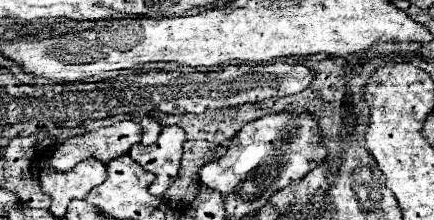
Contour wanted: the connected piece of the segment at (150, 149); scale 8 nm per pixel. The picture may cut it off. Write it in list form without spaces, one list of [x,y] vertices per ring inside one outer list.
[[[167,126],[161,130],[155,144],[151,146],[137,144],[133,146],[133,150],[129,150],[129,156],[135,162],[139,162],[147,172],[155,174],[155,180],[149,186],[149,192],[153,196],[163,198],[165,190],[177,178],[183,144],[185,144],[185,132],[179,126]]]

